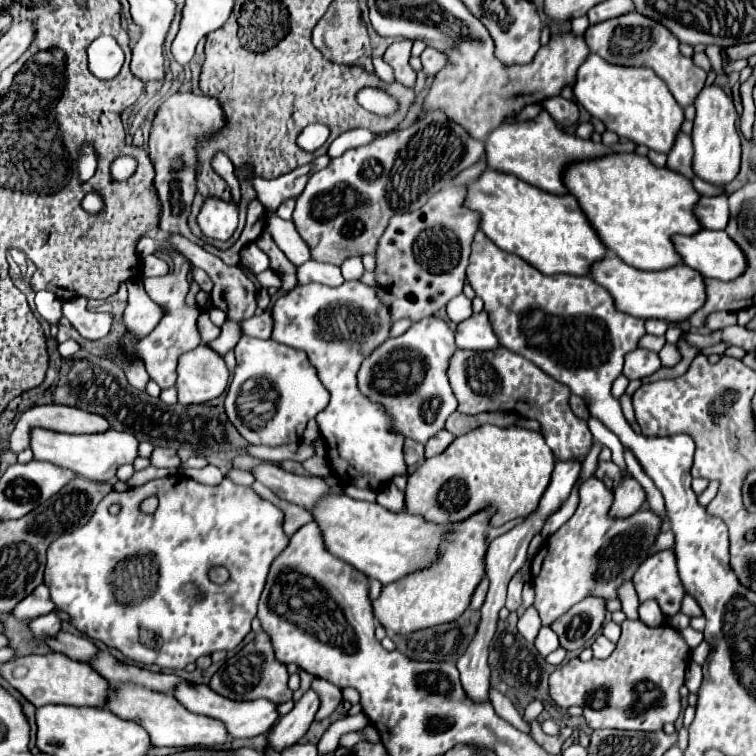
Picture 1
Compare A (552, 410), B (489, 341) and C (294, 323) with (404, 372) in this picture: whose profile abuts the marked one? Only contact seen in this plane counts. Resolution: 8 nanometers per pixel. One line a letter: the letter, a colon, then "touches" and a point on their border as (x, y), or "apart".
A: touches (448, 379)
B: touches (453, 337)
C: touches (371, 398)

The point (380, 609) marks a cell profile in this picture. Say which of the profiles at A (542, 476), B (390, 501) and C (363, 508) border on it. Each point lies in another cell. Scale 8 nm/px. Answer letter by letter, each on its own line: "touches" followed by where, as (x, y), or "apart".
A: touches (475, 514)
B: apart
C: touches (422, 569)

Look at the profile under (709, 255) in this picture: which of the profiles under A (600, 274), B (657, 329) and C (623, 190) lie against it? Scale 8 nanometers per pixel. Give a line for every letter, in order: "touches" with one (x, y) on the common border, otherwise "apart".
A: touches (694, 269)
B: apart
C: touches (682, 235)

